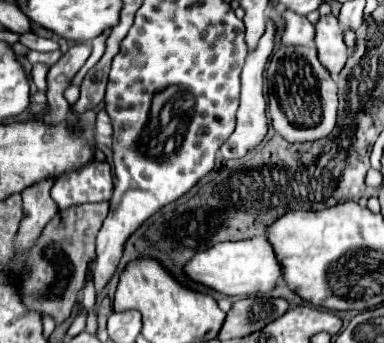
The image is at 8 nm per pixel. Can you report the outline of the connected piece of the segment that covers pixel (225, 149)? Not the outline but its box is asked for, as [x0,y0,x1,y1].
[220,21,276,159]

